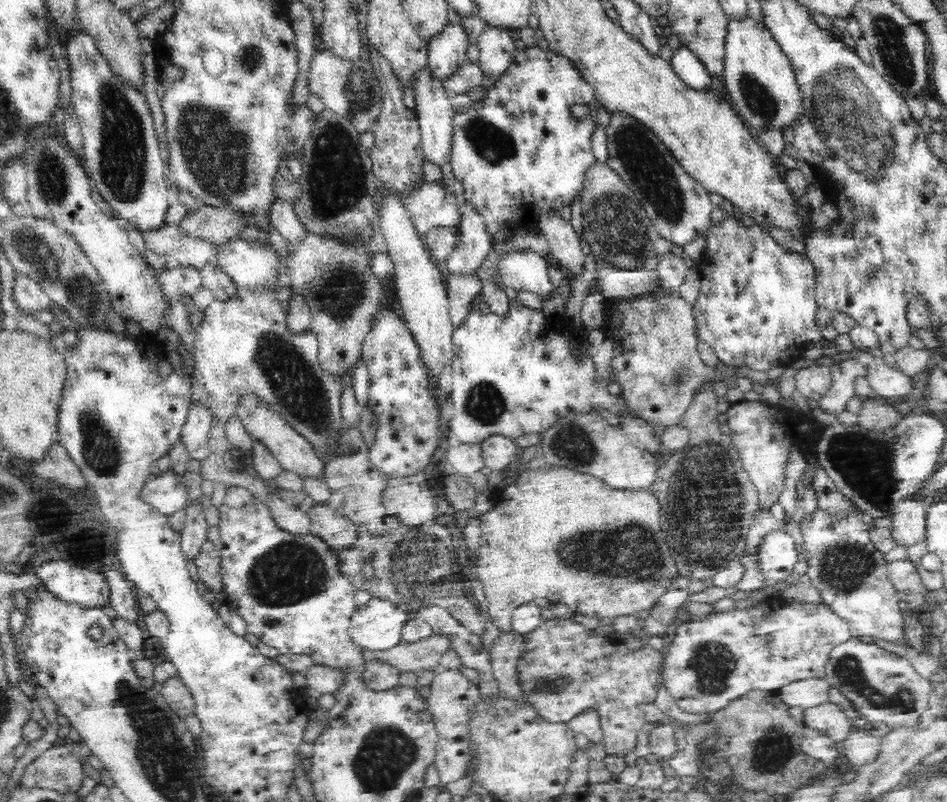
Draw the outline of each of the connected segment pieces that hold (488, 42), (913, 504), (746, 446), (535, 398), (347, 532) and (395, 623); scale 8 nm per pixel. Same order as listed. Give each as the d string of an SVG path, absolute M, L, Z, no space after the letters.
M487 26L476 45L480 51L479 66L492 81L500 79L511 67L517 52L509 29Z
M918 492L906 498L896 509L896 514L891 516L892 539L898 546L914 546L925 540L928 504L918 498Z
M740 401L733 403L725 412L730 427L730 437L740 455L743 469L759 492L759 507L770 508L784 488L785 466L790 456L790 448L796 446L807 460L804 452L816 443L824 427L802 418L794 418L791 409L768 406L763 402Z
M518 298L510 300L510 308L508 308L508 312L506 312L505 316L494 314L487 307L485 301L474 302L474 304L470 302L469 306L471 306L471 309L468 310L466 322L464 322L462 326L458 326L454 330L453 335L455 358L451 364L453 381L451 384L450 400L453 413L446 418L444 423L445 435L450 447L460 446L461 444L480 444L485 438L493 434L501 434L502 436L515 439L523 434L541 433L544 432L544 430L548 430L555 422L558 422L560 418L566 416L568 413L588 412L592 410L592 408L594 408L594 410L596 410L596 408L604 408L615 414L617 414L620 409L626 409L626 411L632 413L631 410L627 408L627 404L625 404L621 393L612 395L608 392L606 386L601 386L601 384L595 382L594 365L592 364L591 358L589 358L587 346L583 347L583 351L580 351L580 356L576 355L576 351L571 347L576 328L569 322L567 317L560 316L556 319L545 316L542 310L528 308L520 303Z
M315 505L305 513L311 520L311 534L322 539L332 550L350 547L356 542L356 524L339 510Z
M371 598L355 611L348 634L363 650L390 650L402 643L402 630L410 617L390 602Z

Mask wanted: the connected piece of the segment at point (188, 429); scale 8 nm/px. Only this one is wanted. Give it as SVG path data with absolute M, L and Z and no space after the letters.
M193 402L181 431L182 444L186 445L190 458L204 460L208 458L210 428L215 416L202 402Z

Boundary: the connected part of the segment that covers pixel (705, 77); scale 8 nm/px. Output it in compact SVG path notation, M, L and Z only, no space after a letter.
M679 47L671 54L670 63L682 81L694 90L705 90L712 82L710 72L688 47Z

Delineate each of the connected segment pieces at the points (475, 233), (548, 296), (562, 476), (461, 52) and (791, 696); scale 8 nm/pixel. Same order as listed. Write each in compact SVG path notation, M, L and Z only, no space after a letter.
M464 202L459 211L462 238L457 240L454 252L445 260L446 267L450 273L475 274L492 250L494 240L488 233L486 218L470 202Z
M531 250L510 251L502 255L498 270L505 286L532 292L540 300L552 300L556 286L548 275L548 263Z
M545 463L537 469L521 469L512 482L501 489L498 504L492 506L490 511L482 516L480 530L482 532L480 554L476 558L476 578L484 587L484 594L488 601L488 614L492 623L502 632L512 631L513 611L522 604L533 602L537 597L548 599L551 604L565 604L573 614L584 615L590 618L615 619L619 616L638 616L638 612L650 611L670 586L670 580L678 576L676 562L672 558L672 551L668 550L666 536L660 528L660 504L650 492L614 492L604 486L604 482L590 478L588 474L577 473L575 470L552 466Z
M449 23L440 34L428 41L428 71L445 90L445 83L449 78L454 77L454 74L470 61L470 45L470 35L462 24L456 23Z
M808 678L788 684L780 688L776 694L786 706L808 710L820 704L830 703L830 688L831 685L825 678Z

